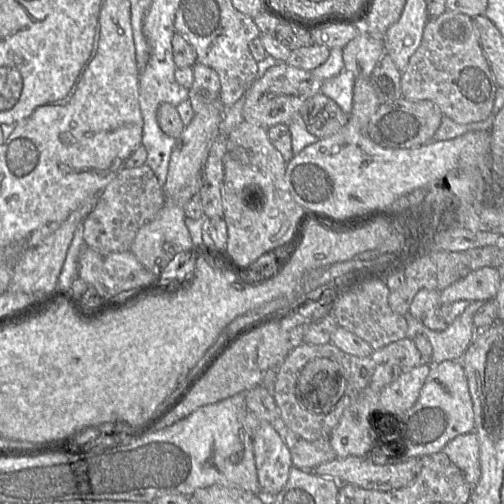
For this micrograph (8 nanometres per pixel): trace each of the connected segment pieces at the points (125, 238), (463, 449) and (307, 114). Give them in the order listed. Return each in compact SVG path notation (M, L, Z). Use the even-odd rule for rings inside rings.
M149 166L122 169L105 187L96 206L83 221L86 245L101 254L130 251L139 229L158 215L165 201L163 187Z
M474 431L456 436L442 450L461 470L465 481L473 488L480 476L479 441Z
M319 92L309 97L299 110L307 131L319 139L328 138L346 125L346 115L338 104Z

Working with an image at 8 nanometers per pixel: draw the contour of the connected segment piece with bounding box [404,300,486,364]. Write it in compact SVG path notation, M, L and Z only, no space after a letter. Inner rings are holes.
M473 301L464 310L464 312L459 315L447 328L443 331L433 331L427 328L422 321L414 318L409 312L404 315L407 320L407 333L406 338L414 339L417 335L424 335L430 342L432 346L432 357L429 364L438 364L446 360L460 360L462 359L465 351L469 347L473 338L476 334L476 329L473 324L473 316L479 308L481 308L486 301Z

